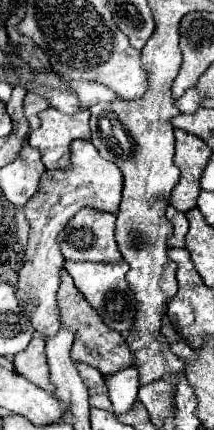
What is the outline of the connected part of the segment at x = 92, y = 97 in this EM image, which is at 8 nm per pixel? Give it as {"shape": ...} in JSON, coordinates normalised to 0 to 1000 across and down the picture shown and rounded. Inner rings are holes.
{"shape":[[[313,186],[313,195],[369,223],[388,256],[407,256],[416,247],[435,247],[453,237],[519,237],[519,233],[547,228],[547,219],[519,214],[509,205],[491,205],[481,195],[444,195],[444,191],[350,191],[350,186]]]}

